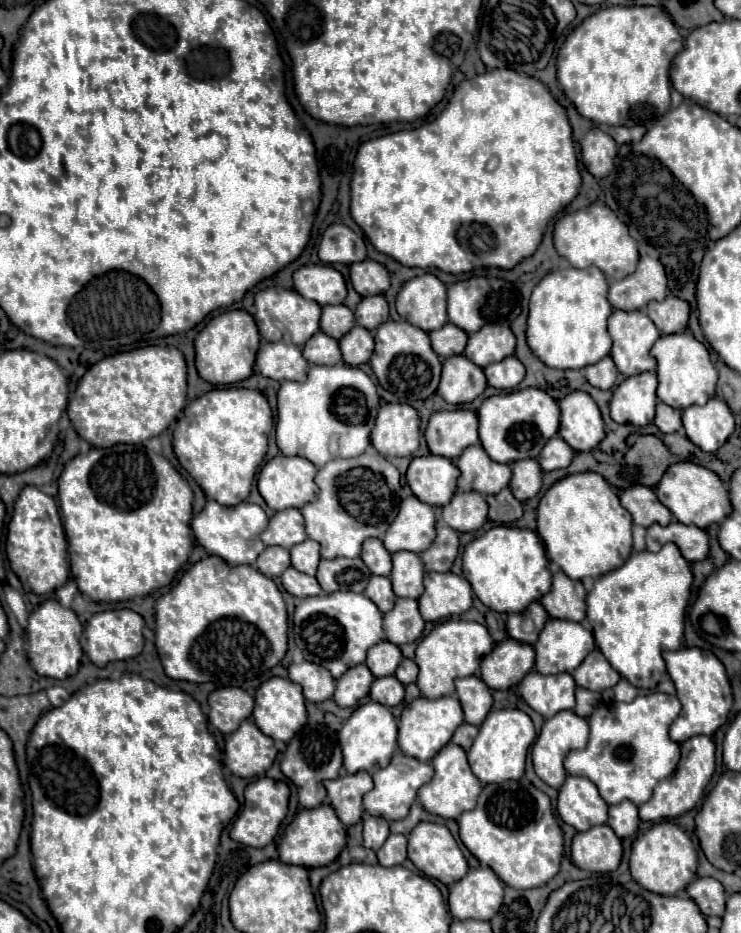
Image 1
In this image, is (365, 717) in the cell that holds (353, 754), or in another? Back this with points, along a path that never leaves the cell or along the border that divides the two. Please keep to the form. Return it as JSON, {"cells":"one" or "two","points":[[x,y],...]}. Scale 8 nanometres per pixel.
{"cells":"one","points":[[360,736]]}

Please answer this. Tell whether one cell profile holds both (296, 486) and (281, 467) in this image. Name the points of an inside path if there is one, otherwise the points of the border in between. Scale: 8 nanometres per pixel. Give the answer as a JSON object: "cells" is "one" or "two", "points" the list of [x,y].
{"cells":"one","points":[[284,478]]}

